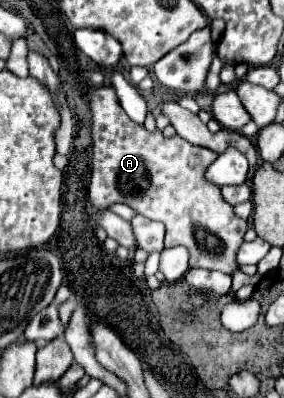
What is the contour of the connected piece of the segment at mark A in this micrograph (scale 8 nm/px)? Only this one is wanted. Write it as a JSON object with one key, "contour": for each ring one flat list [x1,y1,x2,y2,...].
{"contour":[[102,86,92,94,92,176,88,186,88,198,96,206,96,210,108,210,112,204,122,202,132,206,138,214,158,220,166,226,166,248,170,246,186,246,190,252,190,268,210,268,210,226,220,226,220,270,230,274,238,268,236,264,236,250,244,242,244,232,248,228,248,222,238,218,233,207,222,200,220,188,214,184,208,184,204,180,206,168,216,160,218,154,195,146,180,138,178,134,174,138,166,138,160,130,148,132,144,126,132,122,122,106,118,104,118,98,114,94,114,88]]}

